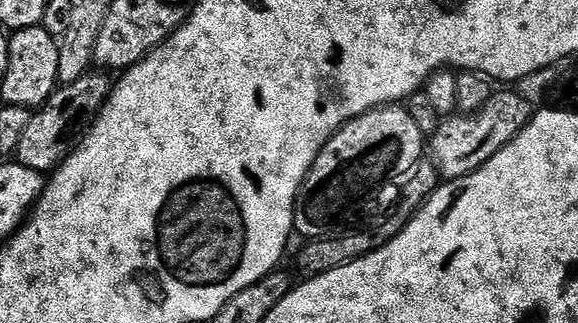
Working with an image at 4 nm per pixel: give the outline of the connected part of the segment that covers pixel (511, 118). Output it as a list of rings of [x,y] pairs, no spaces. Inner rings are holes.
[[[499,88],[492,93],[491,98],[485,101],[480,110],[471,114],[454,113],[444,117],[440,121],[439,127],[435,133],[429,138],[429,154],[438,168],[440,175],[444,179],[464,178],[466,174],[471,174],[477,168],[481,168],[494,156],[497,152],[501,152],[501,148],[505,148],[505,144],[509,144],[516,138],[522,130],[527,127],[533,117],[533,104],[529,100],[525,100],[518,89],[515,88]]]

